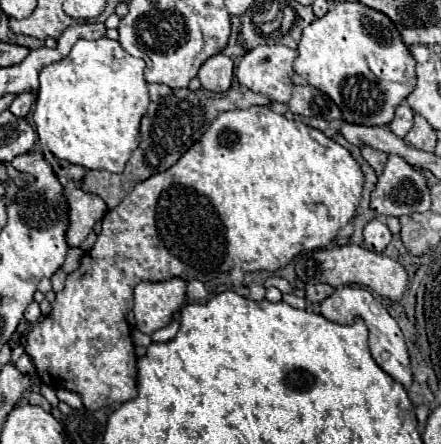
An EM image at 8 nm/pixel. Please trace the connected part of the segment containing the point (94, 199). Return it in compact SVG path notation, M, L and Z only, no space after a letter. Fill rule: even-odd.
M72 181L65 190L70 202L70 230L66 232L66 238L70 246L80 246L94 224L108 214L108 206L98 194L90 194Z

